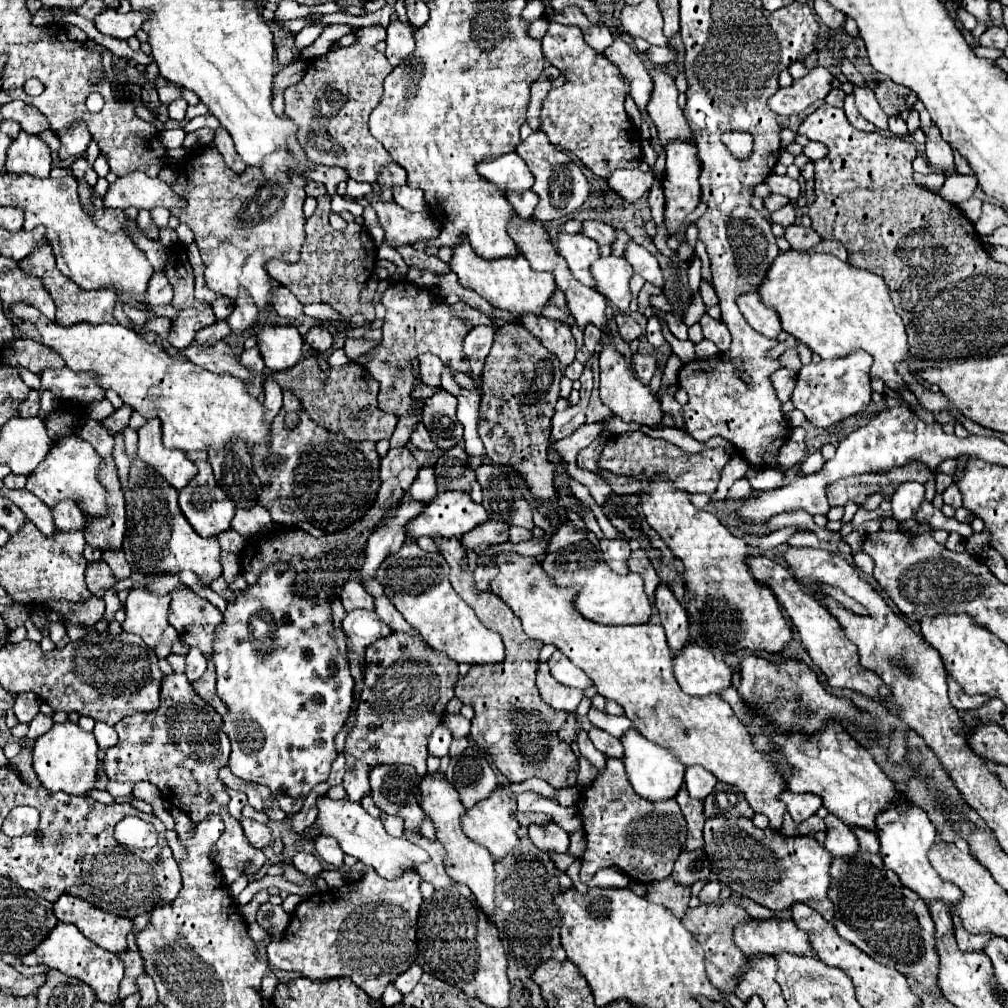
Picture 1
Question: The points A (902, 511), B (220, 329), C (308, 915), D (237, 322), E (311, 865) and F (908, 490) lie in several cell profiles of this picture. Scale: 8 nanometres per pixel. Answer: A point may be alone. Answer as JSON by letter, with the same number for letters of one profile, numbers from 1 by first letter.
{"A":1,"B":2,"C":3,"D":4,"E":5,"F":1}

